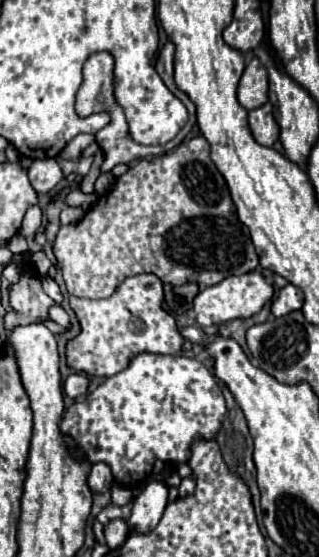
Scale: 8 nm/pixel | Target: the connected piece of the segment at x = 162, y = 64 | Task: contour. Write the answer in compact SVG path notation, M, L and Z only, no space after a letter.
M166 42L164 48L162 48L160 54L158 54L158 60L156 60L156 72L158 72L160 78L164 80L166 88L168 88L172 94L176 94L178 98L182 98L182 102L184 102L186 106L192 108L192 102L176 88L174 78L172 78L172 68L174 68L174 44L172 44L172 42Z

